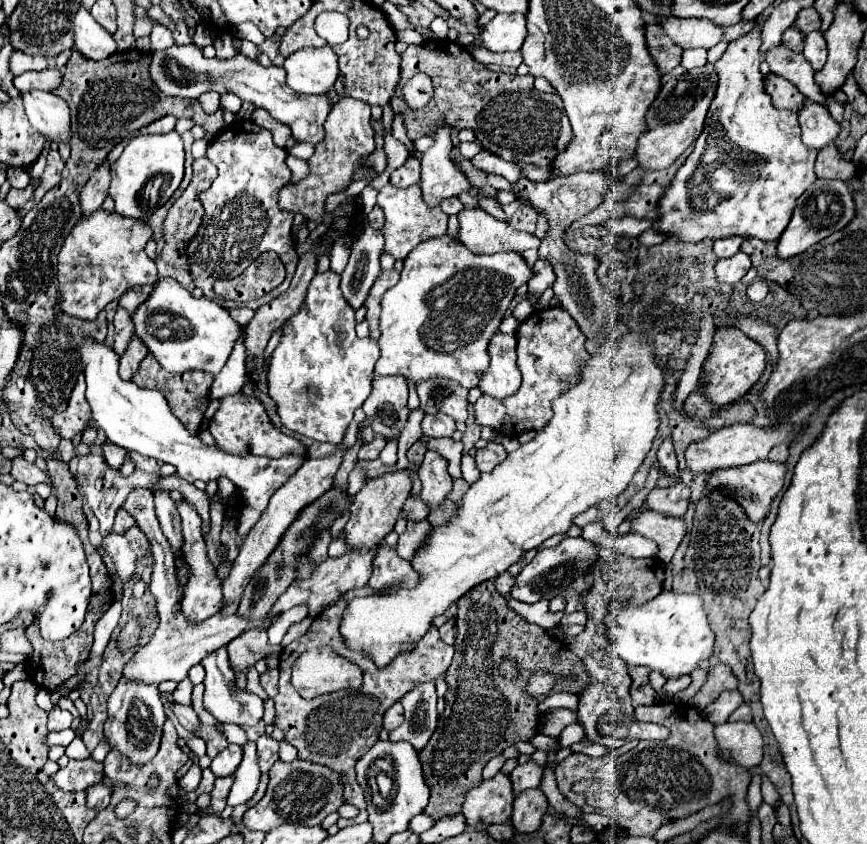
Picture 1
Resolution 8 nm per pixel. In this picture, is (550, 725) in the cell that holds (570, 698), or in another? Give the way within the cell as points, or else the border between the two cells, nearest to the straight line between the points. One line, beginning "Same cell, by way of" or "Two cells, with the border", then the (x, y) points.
Two cells, with the border (541, 713), (547, 712), (548, 710), (551, 710), (553, 708), (571, 709), (572, 711), (577, 711)

